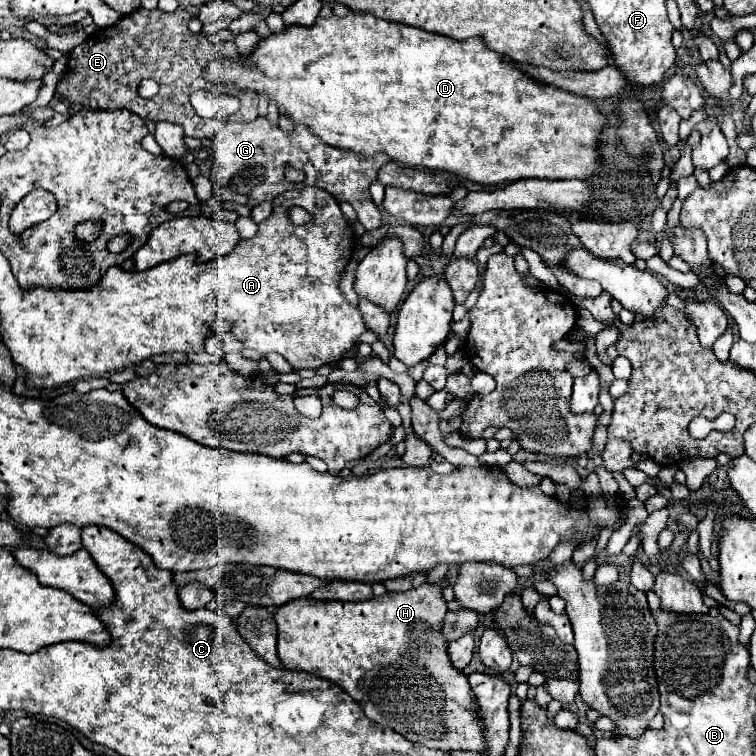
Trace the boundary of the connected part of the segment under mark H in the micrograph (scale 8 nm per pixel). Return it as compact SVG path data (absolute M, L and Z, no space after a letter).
M430 583L410 591L384 593L362 603L314 601L310 597L292 599L274 615L278 627L278 657L284 669L314 673L340 685L362 707L368 719L394 729L412 743L440 751L484 751L480 725L474 721L468 681L462 671L452 667L446 655L446 643L440 639L446 611L442 589Z

